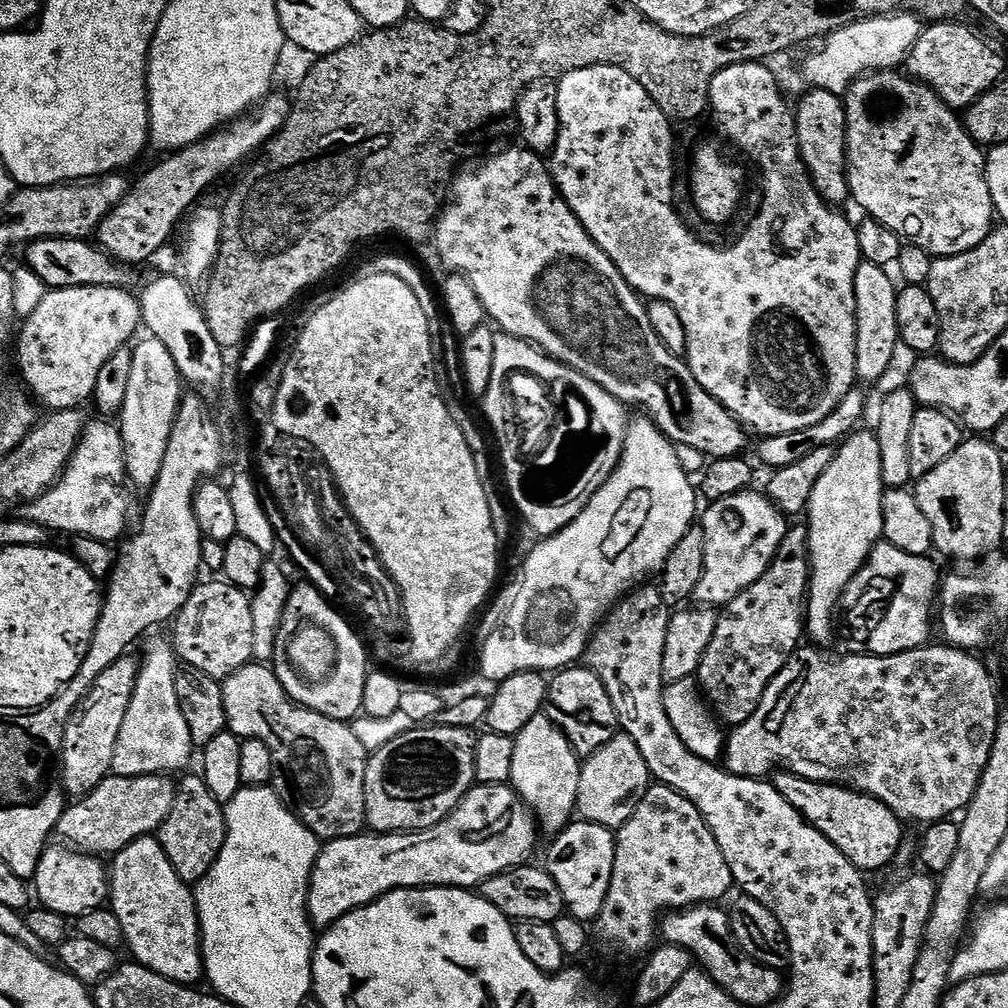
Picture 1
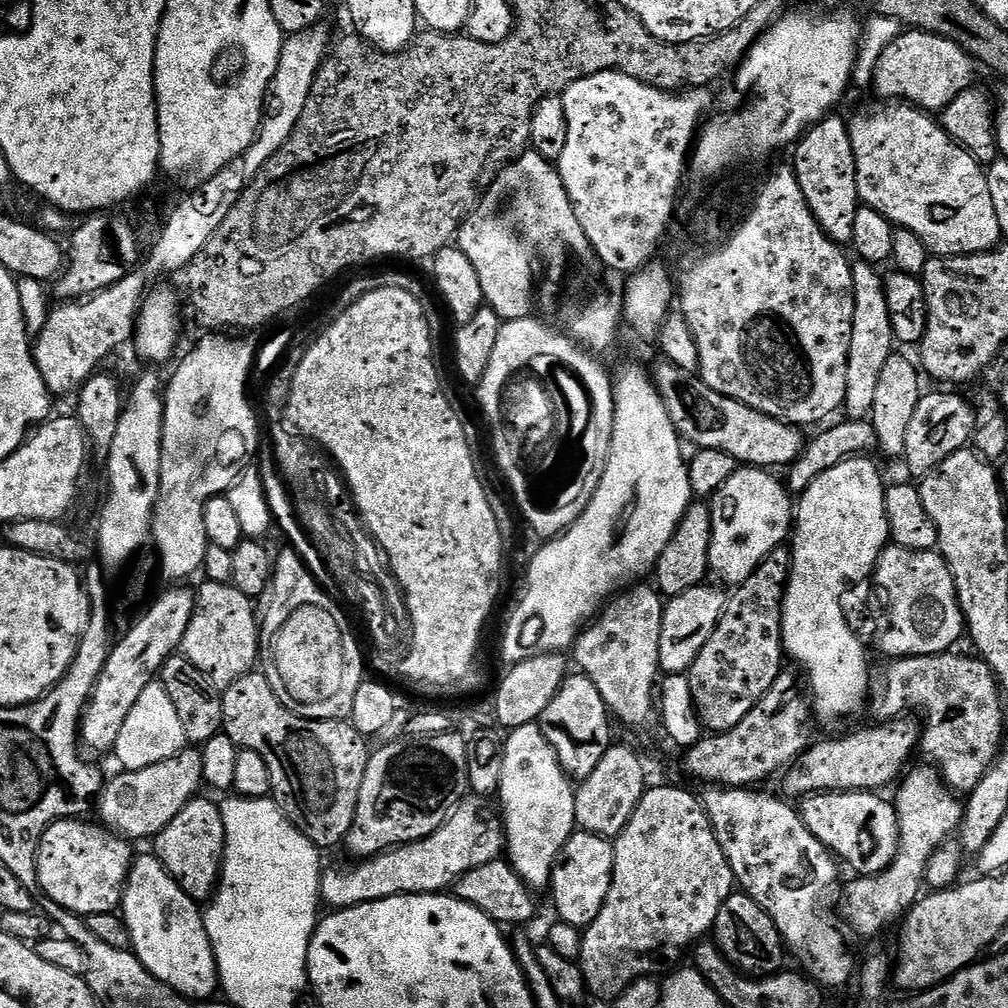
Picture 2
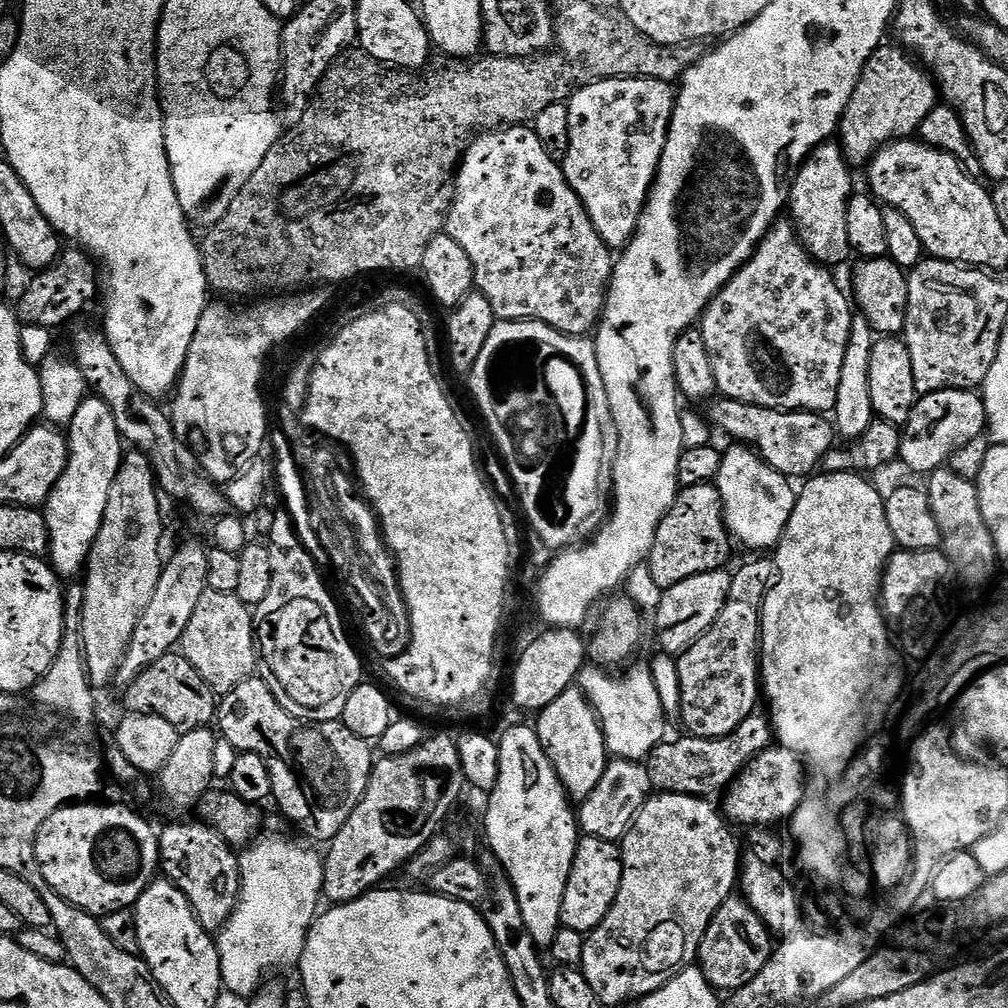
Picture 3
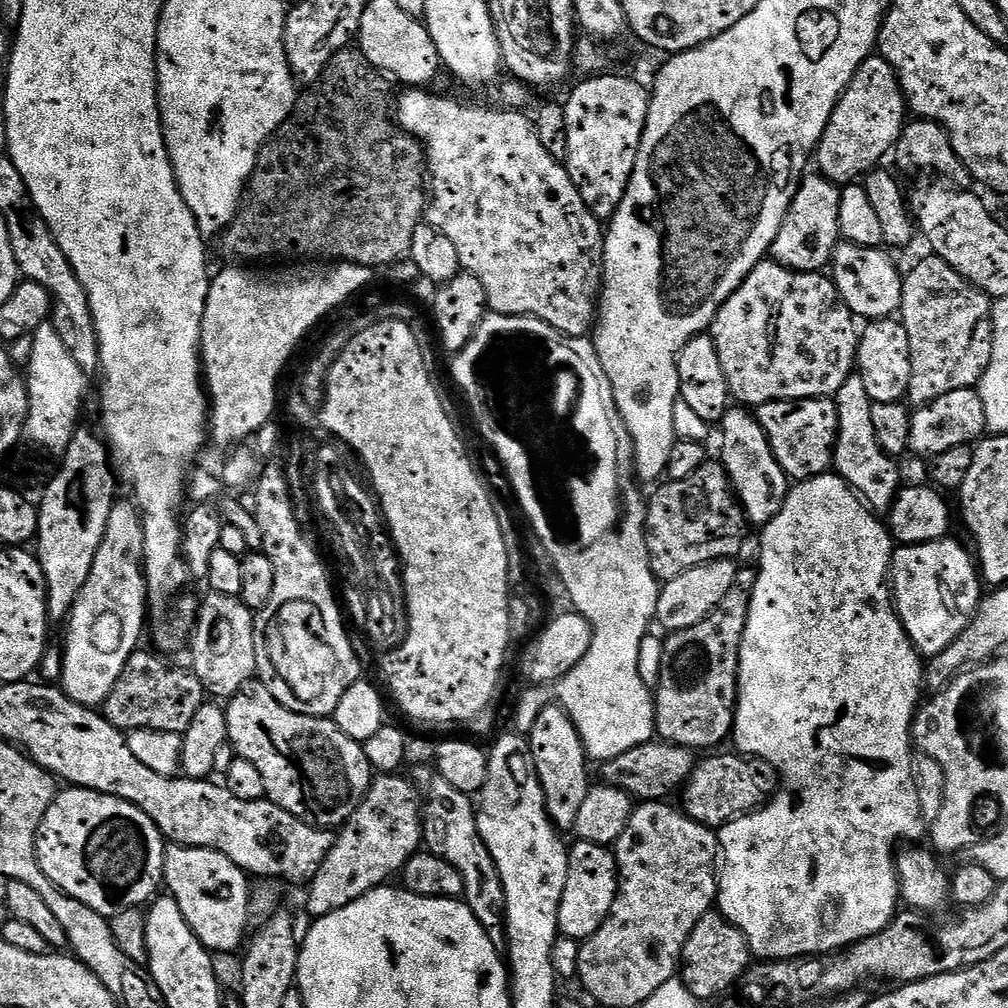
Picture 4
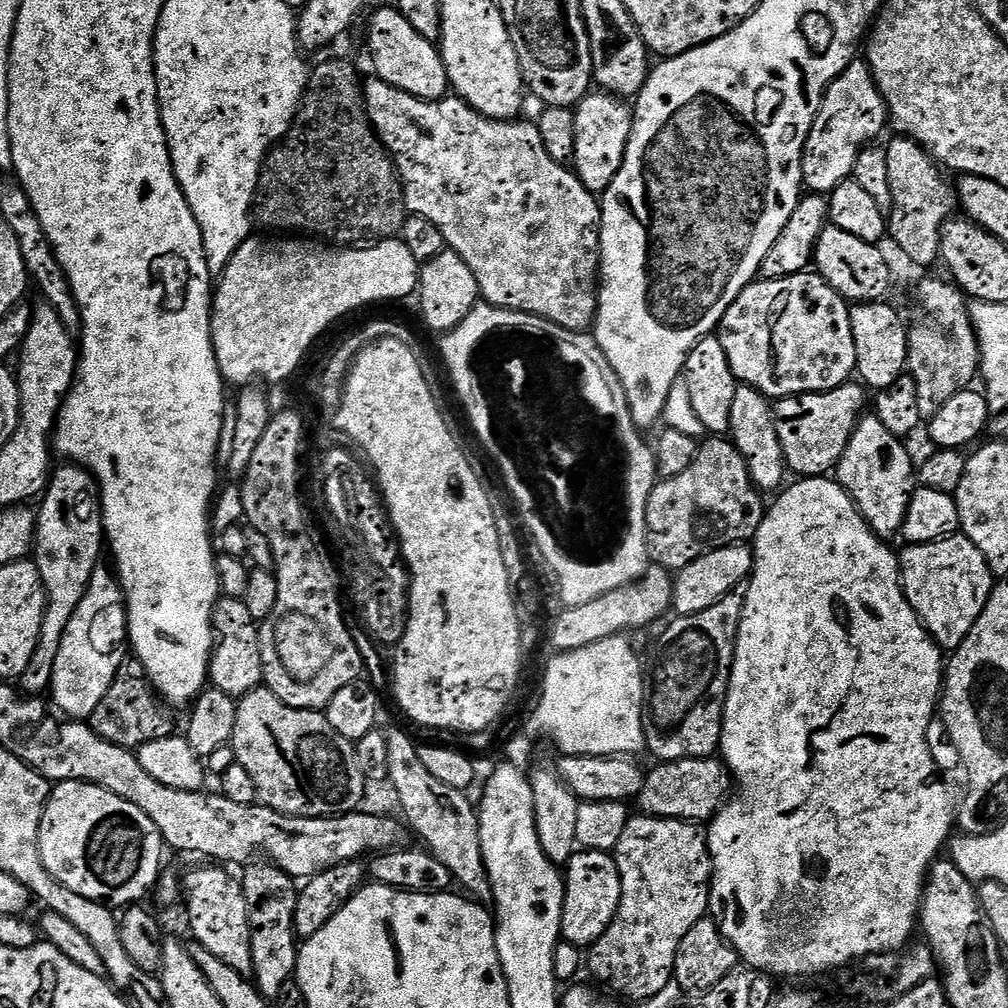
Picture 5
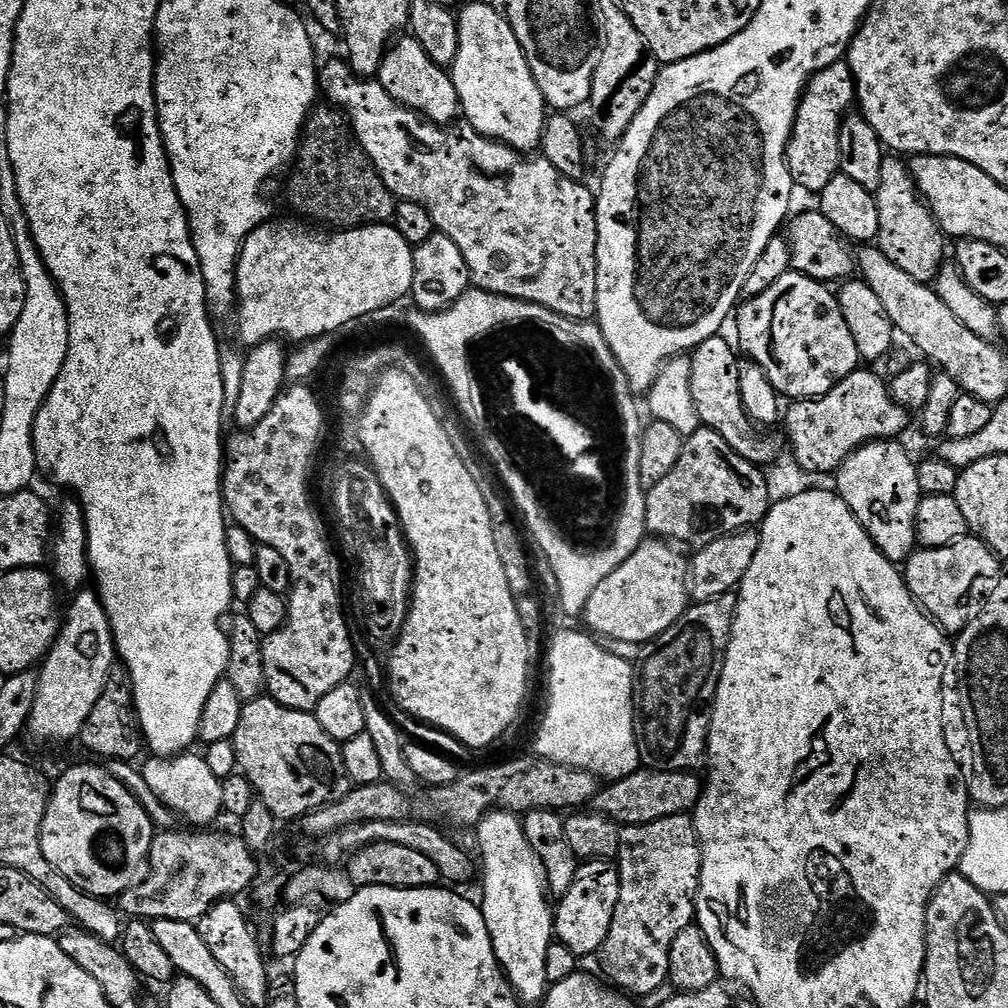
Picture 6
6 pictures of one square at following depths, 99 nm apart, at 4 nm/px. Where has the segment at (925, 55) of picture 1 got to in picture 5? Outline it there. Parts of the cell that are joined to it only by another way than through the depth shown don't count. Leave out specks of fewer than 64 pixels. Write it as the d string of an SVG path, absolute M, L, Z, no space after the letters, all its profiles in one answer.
M857 58L824 92L814 126L806 138L802 178L804 188L812 194L831 194L843 180L851 177L860 149L871 145L890 124L888 107L884 104L876 80L868 69L868 61Z

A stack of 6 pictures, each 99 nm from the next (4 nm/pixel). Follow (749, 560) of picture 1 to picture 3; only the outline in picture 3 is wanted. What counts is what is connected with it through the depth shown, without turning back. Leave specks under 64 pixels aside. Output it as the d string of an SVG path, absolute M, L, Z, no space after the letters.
M740 442L731 446L723 449L722 466L714 481L722 498L724 521L731 539L748 548L775 549L786 530L786 522L790 522L790 514L794 514L797 489L792 489L793 481L774 470L759 452Z

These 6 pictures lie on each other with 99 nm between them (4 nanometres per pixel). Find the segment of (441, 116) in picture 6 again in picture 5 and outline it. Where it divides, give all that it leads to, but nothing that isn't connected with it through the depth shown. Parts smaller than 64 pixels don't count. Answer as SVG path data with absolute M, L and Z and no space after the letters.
M394 6L380 8L368 24L368 48L372 51L375 75L381 76L390 86L423 100L441 101L449 95L450 85L444 59L435 43L418 34Z

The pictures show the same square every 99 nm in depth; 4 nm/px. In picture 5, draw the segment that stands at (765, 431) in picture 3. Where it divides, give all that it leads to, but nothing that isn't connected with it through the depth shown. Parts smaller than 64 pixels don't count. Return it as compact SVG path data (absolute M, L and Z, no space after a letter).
M849 382L838 386L829 392L807 392L805 396L782 396L772 405L772 417L774 418L774 430L778 434L778 442L784 451L784 462L789 469L792 468L800 478L809 476L828 476L840 463L842 454L852 437L852 431L856 429L856 423L865 415L863 383Z

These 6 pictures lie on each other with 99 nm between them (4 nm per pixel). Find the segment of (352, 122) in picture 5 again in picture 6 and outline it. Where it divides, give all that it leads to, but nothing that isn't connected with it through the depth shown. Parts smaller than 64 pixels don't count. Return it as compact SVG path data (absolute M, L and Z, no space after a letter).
M335 106L313 107L288 180L288 200L297 217L332 230L387 224L395 217L395 196L362 150L344 113Z

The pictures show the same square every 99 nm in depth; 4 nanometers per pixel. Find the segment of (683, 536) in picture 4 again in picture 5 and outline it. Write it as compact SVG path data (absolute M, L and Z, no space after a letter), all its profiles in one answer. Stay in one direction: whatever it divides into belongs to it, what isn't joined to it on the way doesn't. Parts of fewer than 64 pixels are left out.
M728 438L708 439L697 447L694 462L690 462L690 466L682 470L682 474L669 480L661 479L653 486L649 501L646 502L645 530L648 554L653 565L669 570L685 568L690 566L690 562L702 558L702 554L713 552L722 546L751 541L755 537L758 526L764 521L765 497L753 484L750 470L742 454L736 449L736 445Z

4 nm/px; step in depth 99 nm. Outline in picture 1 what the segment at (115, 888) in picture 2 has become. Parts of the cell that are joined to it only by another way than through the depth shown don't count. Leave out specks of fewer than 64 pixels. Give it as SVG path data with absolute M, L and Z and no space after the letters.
M49 846L38 862L34 877L34 896L43 907L69 918L79 918L96 908L105 907L110 896L110 872L103 859L68 846Z

